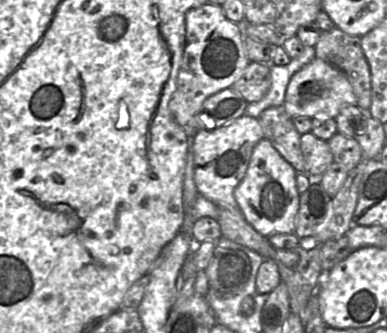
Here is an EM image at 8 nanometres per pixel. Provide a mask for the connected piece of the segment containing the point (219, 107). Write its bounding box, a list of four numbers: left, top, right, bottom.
[196,87,247,130]

